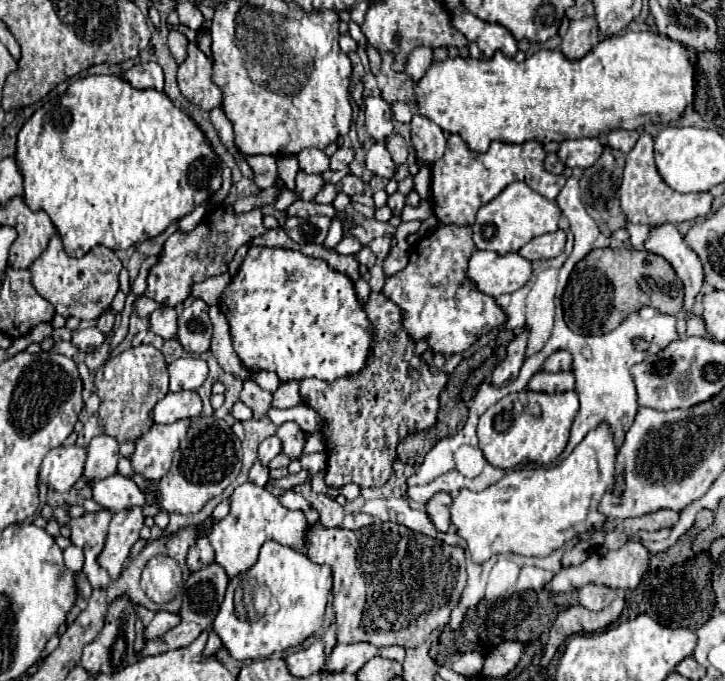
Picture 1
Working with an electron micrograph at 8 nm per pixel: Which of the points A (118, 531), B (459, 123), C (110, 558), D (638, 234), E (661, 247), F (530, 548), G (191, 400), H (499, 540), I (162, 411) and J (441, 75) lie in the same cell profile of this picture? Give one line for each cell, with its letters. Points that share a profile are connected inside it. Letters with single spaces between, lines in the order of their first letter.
A C
B J
D
E
F H
G I

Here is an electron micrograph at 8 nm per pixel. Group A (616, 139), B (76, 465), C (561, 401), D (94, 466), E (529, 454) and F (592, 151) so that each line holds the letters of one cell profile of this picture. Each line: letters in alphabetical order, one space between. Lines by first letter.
A
B
C E
D
F

